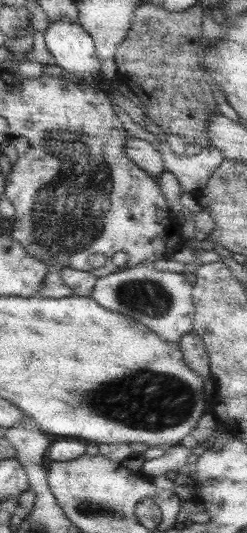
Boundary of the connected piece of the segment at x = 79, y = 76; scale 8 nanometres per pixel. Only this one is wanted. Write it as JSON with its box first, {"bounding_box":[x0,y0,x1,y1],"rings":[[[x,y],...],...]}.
{"bounding_box":[44,18,101,82],"rings":[[[65,18],[50,22],[44,38],[54,62],[70,78],[86,82],[101,77],[93,39],[77,22]]]}

